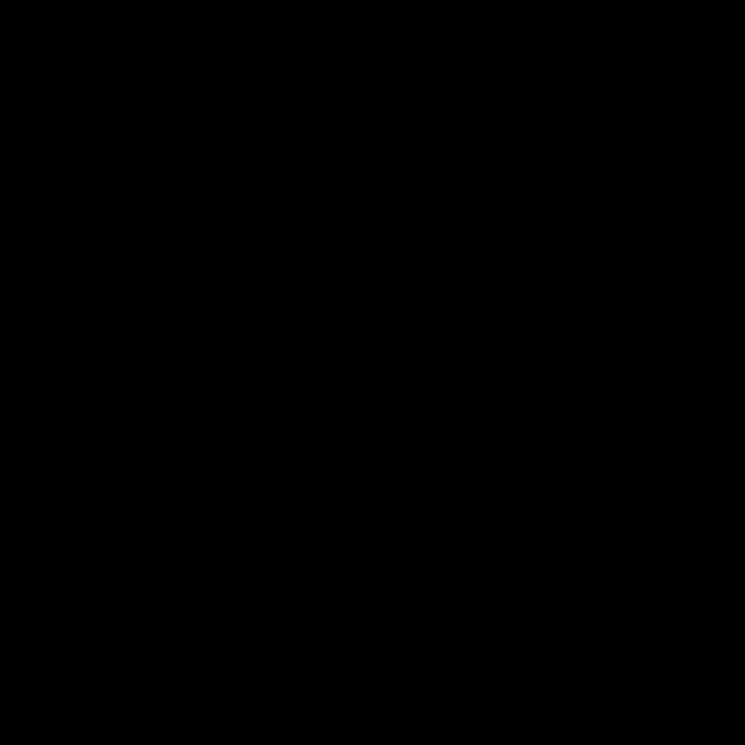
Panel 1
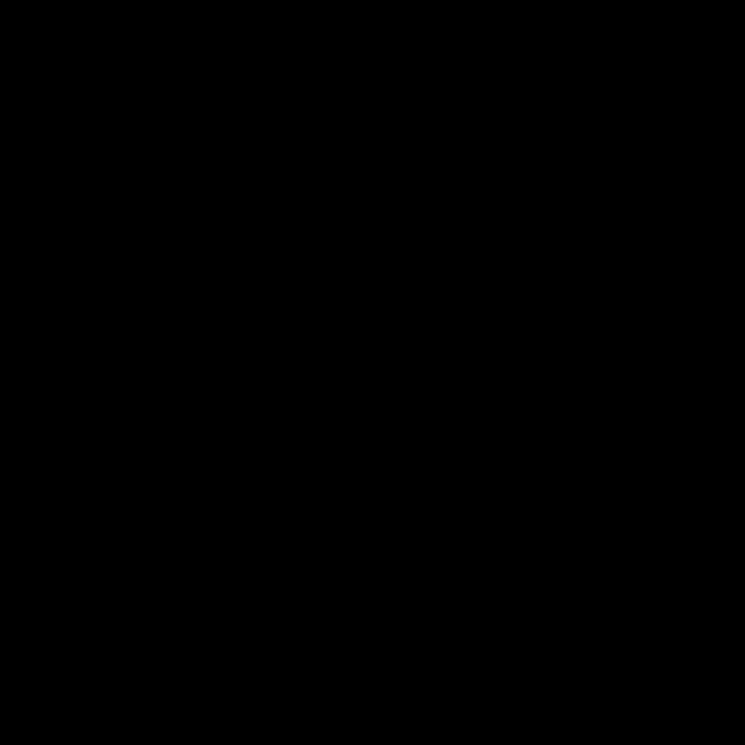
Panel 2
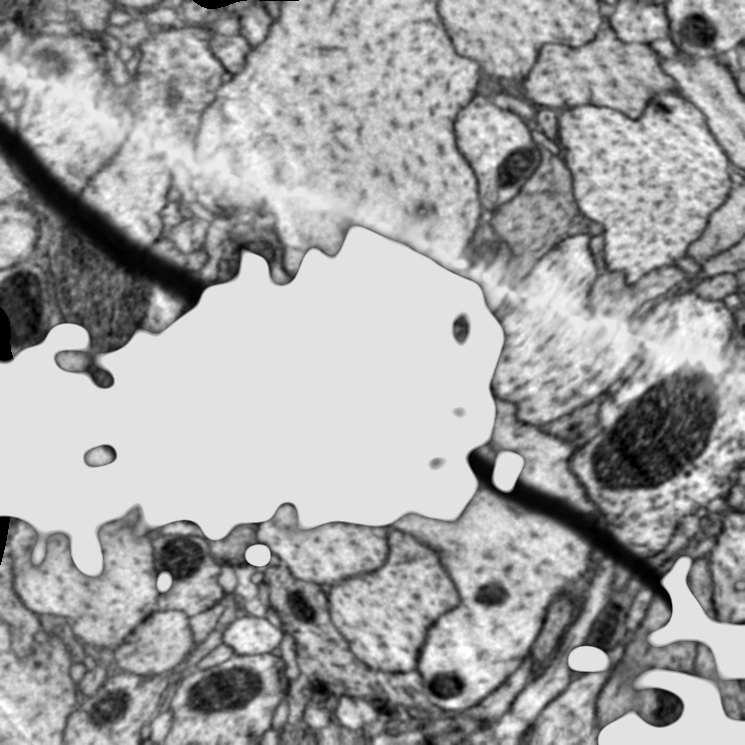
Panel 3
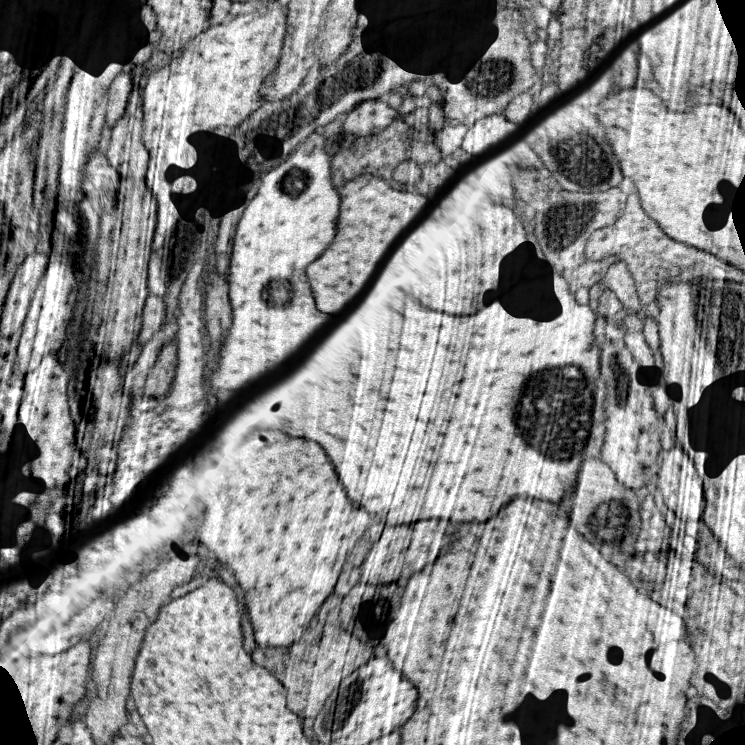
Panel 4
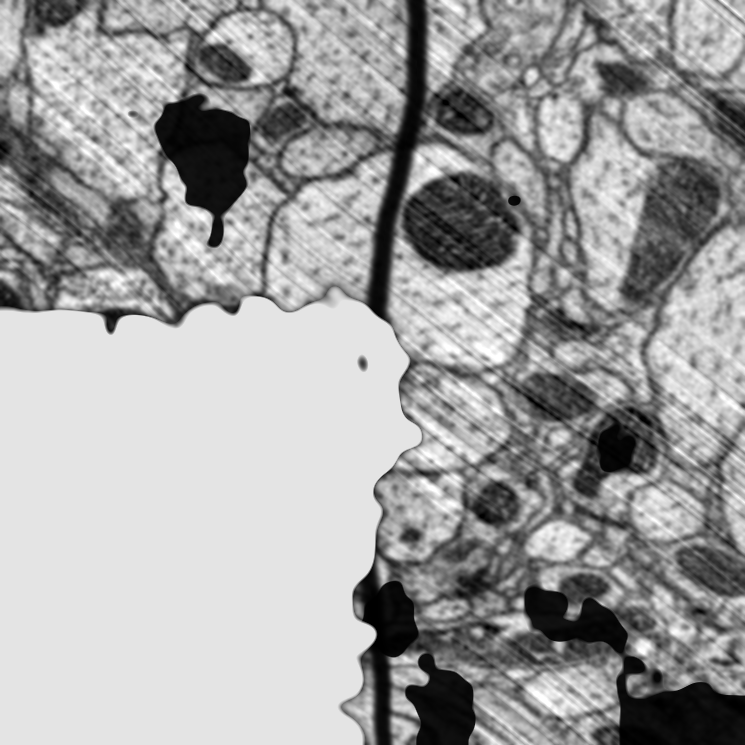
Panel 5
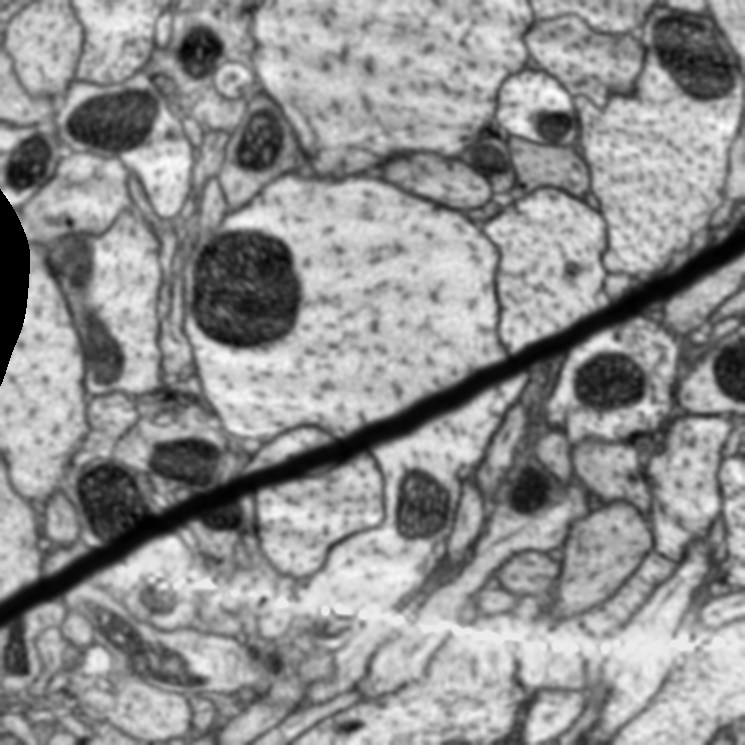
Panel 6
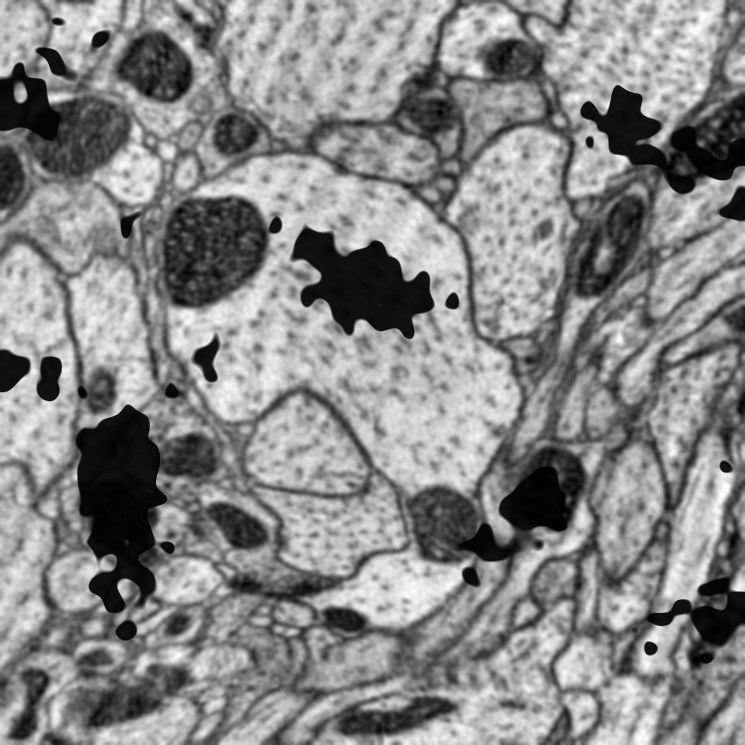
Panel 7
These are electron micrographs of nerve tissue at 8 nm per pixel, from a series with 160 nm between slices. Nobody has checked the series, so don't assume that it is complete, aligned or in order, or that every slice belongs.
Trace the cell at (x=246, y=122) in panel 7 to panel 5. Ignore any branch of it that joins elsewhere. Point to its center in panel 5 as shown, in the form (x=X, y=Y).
(x=460, y=116)

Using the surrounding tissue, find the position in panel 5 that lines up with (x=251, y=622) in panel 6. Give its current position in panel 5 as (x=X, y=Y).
(x=480, y=604)

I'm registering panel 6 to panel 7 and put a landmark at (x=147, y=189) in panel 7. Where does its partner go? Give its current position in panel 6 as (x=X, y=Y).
(x=169, y=190)

